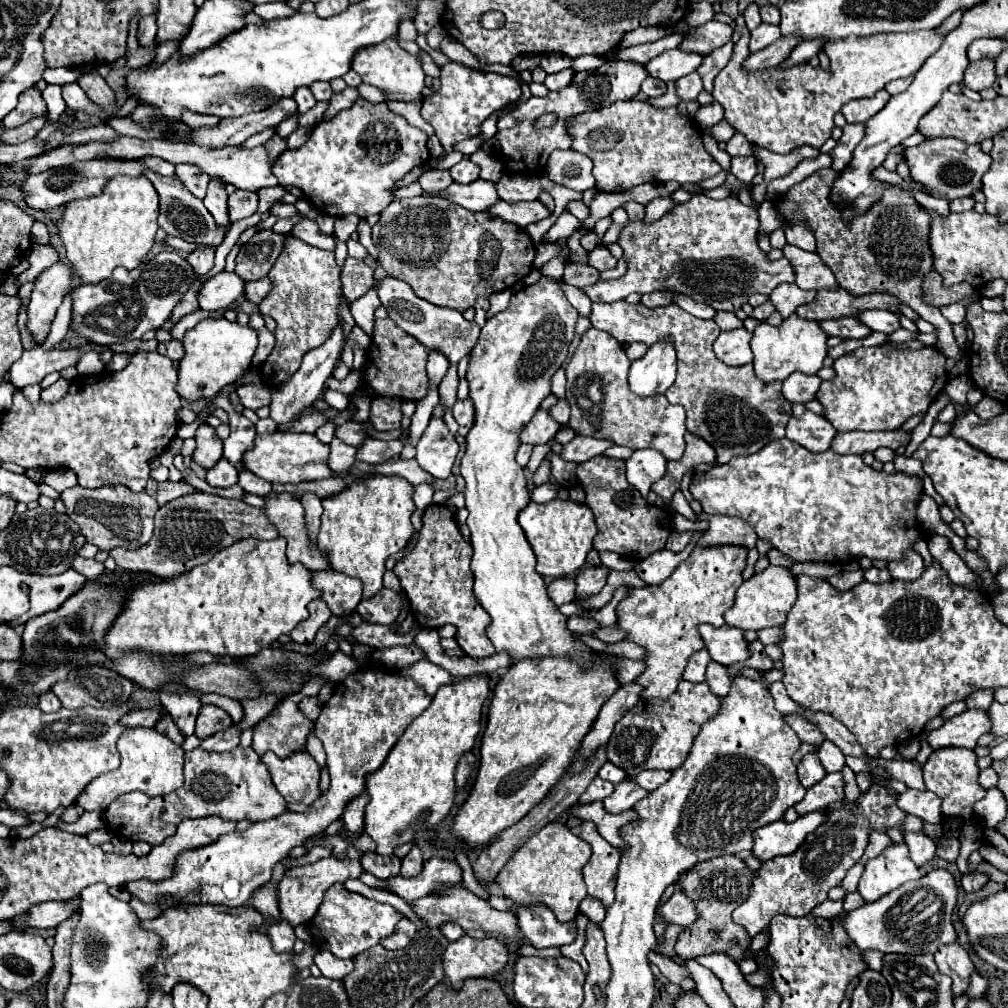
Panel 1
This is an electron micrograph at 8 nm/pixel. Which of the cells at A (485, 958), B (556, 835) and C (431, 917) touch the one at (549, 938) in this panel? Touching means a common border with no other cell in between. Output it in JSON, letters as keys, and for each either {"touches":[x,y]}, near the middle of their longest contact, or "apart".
{"A":"apart","B":{"touches":[548,908]},"C":{"touches":[520,929]}}

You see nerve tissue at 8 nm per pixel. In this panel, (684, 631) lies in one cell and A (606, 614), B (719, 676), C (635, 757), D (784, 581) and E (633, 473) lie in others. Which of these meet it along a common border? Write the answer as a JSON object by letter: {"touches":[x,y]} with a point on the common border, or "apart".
{"A":{"touches":[617,605]},"B":"apart","C":{"touches":[663,699]},"D":{"touches":[733,602]},"E":"apart"}

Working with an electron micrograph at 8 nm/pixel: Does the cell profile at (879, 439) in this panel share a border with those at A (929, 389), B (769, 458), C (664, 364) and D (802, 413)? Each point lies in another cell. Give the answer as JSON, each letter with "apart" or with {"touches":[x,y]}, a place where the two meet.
{"A":{"touches":[868,431]},"B":{"touches":[844,453]},"C":"apart","D":{"touches":[832,439]}}

